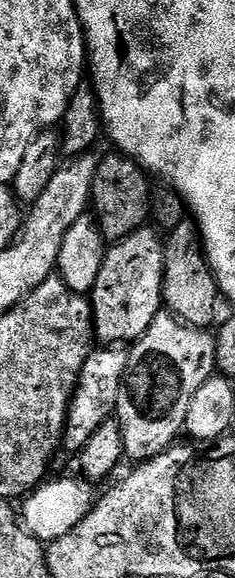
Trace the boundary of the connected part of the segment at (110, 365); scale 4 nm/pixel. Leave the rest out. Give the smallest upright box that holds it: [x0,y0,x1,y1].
[62,346,128,454]

